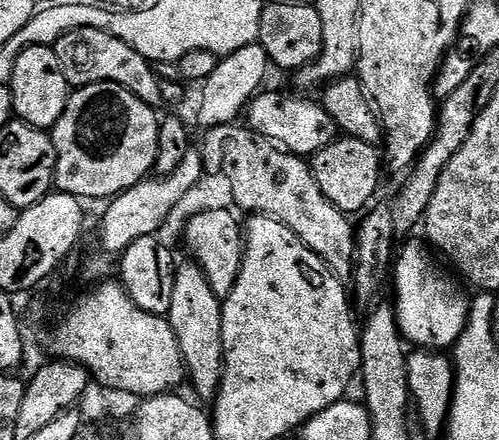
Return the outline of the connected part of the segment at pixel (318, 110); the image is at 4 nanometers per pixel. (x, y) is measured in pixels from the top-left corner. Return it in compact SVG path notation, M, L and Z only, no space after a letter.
M260 92L251 100L245 110L245 121L254 133L266 137L280 149L310 159L314 153L329 147L329 143L333 143L340 136L337 123L333 123L333 115L329 115L329 111L325 111L325 107L318 100L306 101L305 98L294 97L291 93L267 92Z

